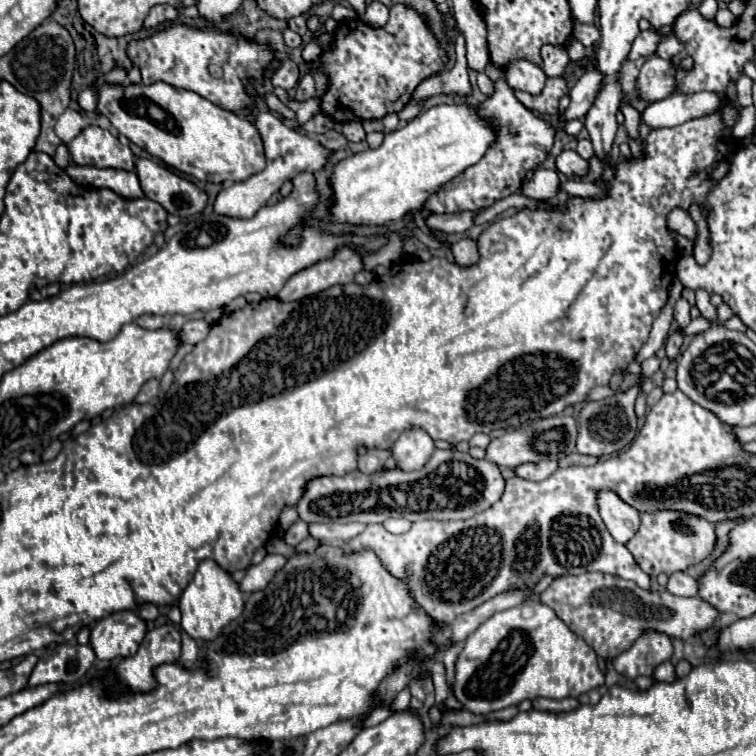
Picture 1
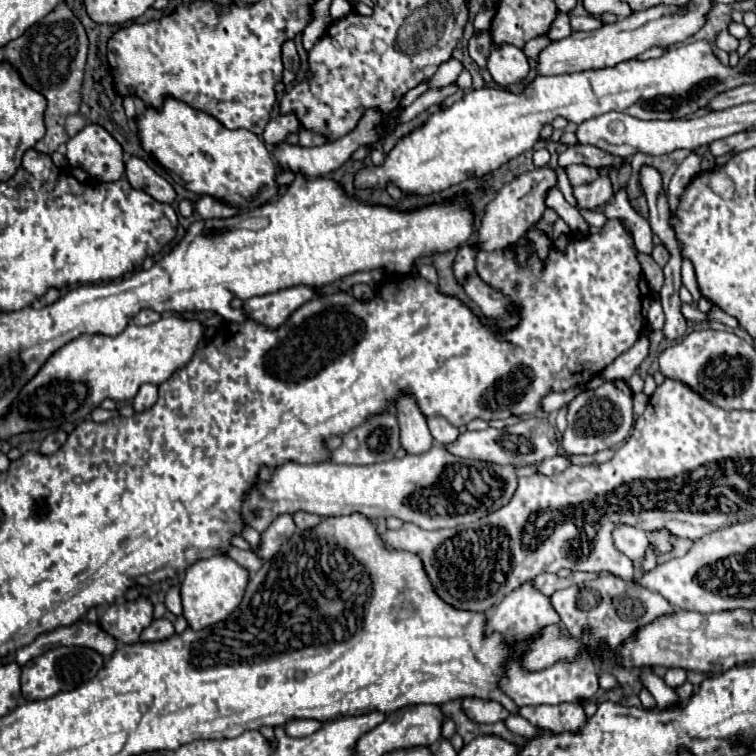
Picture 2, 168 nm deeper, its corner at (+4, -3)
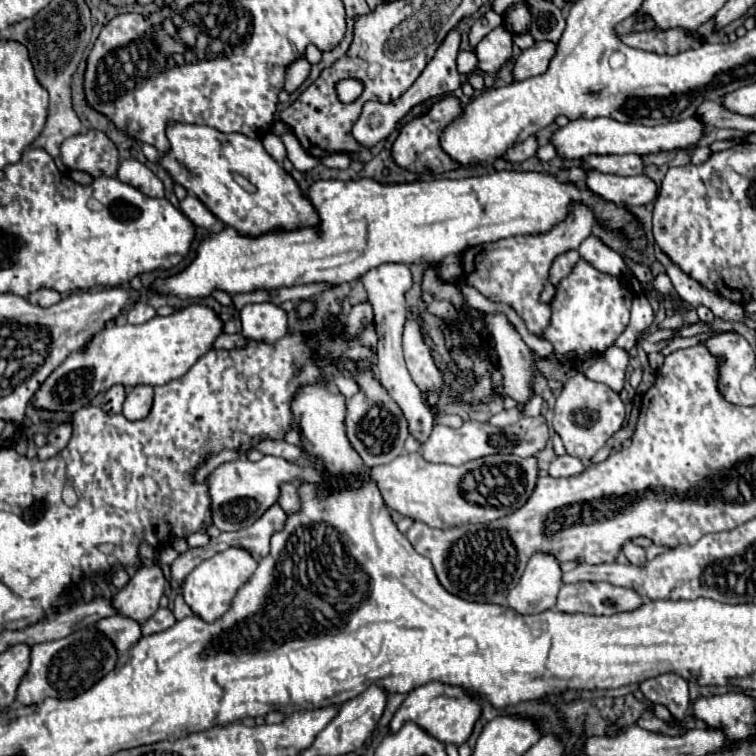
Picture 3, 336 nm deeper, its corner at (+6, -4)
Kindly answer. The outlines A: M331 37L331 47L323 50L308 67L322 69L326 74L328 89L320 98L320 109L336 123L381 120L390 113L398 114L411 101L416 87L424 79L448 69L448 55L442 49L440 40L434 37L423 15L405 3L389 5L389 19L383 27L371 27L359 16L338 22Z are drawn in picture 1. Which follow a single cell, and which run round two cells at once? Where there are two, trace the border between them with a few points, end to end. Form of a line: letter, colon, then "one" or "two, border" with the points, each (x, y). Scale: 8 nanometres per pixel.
A: one

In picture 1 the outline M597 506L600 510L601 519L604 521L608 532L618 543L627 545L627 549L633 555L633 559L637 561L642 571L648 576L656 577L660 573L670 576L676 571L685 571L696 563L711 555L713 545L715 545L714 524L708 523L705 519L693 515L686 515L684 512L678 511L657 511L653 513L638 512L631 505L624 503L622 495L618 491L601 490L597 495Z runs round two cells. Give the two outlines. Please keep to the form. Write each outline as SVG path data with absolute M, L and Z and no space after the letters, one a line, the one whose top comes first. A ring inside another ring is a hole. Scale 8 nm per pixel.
M601 490L597 495L597 506L608 532L618 543L627 545L641 525L641 514L624 503L618 491Z
M657 511L641 514L641 525L627 549L642 571L656 577L660 573L670 576L676 571L685 571L711 555L715 545L714 524L693 515L678 511Z

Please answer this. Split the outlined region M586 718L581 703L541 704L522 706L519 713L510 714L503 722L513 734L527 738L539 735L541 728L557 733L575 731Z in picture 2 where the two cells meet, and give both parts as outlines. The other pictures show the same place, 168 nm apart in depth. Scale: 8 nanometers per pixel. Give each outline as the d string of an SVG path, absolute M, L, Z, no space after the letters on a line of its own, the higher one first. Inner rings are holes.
M581 703L522 706L519 715L524 716L533 726L557 733L575 731L581 727L583 721L587 718Z
M510 714L508 718L503 720L504 725L506 725L506 729L510 730L515 735L519 735L521 737L533 737L539 735L540 727L533 726L530 724L524 716Z

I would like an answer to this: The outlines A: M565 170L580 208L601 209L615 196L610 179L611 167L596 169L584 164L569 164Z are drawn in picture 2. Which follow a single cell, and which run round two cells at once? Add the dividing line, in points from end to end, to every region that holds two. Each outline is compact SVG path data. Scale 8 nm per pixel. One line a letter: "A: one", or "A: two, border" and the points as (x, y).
A: two, border (597, 169), (595, 178), (574, 187)

